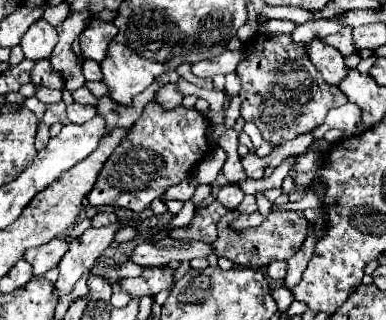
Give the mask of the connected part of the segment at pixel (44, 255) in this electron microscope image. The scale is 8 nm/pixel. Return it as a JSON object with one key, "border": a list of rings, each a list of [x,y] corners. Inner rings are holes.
{"border":[[[55,238],[39,248],[27,250],[23,258],[33,266],[35,276],[43,276],[47,270],[51,270],[59,264],[59,260],[65,256],[65,252],[67,252],[67,240]]]}

